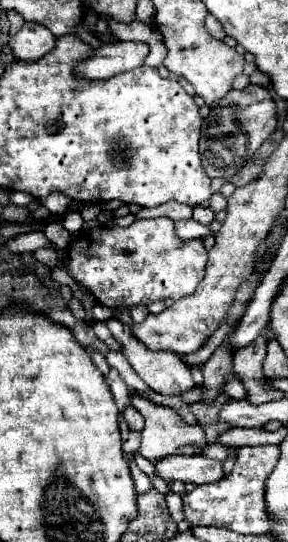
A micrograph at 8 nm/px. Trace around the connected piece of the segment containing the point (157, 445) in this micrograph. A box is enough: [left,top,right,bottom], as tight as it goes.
[132,396,208,462]

